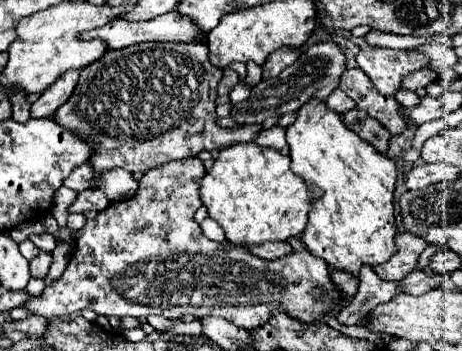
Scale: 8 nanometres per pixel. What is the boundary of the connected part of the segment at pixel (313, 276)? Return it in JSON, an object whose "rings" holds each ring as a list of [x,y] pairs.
{"rings":[[[187,157],[187,159],[179,159],[179,161],[169,161],[167,165],[161,165],[161,167],[155,167],[155,169],[149,169],[145,173],[145,177],[141,179],[141,185],[139,185],[139,191],[131,197],[131,199],[125,199],[125,201],[113,201],[107,209],[99,211],[99,215],[95,219],[89,219],[83,229],[77,231],[77,237],[75,237],[75,247],[71,251],[71,261],[65,269],[65,273],[61,275],[61,279],[57,279],[51,287],[45,287],[43,295],[41,297],[33,297],[29,299],[23,307],[33,311],[35,315],[41,315],[41,317],[47,317],[47,319],[53,319],[53,317],[61,317],[61,315],[71,315],[75,311],[81,311],[81,309],[93,309],[97,315],[105,315],[105,317],[149,317],[149,315],[161,315],[161,317],[167,317],[167,319],[177,319],[181,315],[195,315],[197,319],[199,317],[205,317],[205,315],[215,315],[215,317],[223,317],[227,321],[231,321],[233,325],[241,327],[241,329],[255,329],[259,325],[263,325],[265,321],[269,321],[271,317],[271,311],[273,309],[285,309],[291,317],[297,317],[299,321],[305,321],[305,323],[311,323],[311,321],[321,321],[321,315],[331,311],[331,303],[325,299],[323,301],[317,301],[311,291],[321,287],[321,289],[333,289],[333,295],[339,293],[339,287],[329,279],[329,267],[327,263],[321,259],[321,257],[315,257],[311,255],[309,251],[291,251],[279,259],[273,259],[273,261],[265,261],[265,259],[259,259],[255,255],[251,255],[247,249],[243,247],[237,247],[237,245],[221,245],[221,243],[215,243],[211,239],[207,239],[199,227],[199,223],[193,219],[195,211],[203,205],[201,203],[201,195],[199,195],[199,189],[197,189],[197,181],[205,175],[205,169],[203,169],[203,163],[197,159],[197,157]]]}

